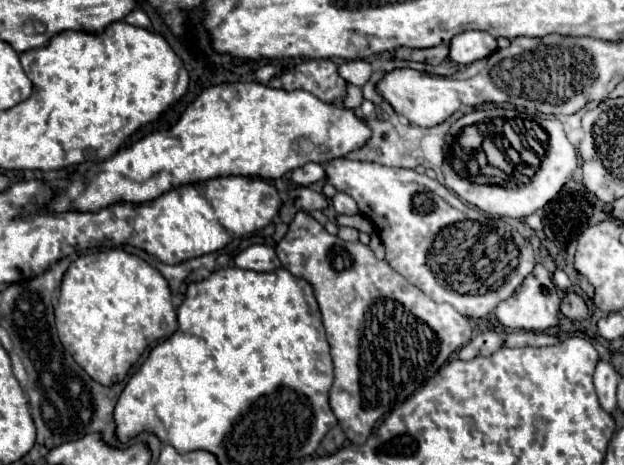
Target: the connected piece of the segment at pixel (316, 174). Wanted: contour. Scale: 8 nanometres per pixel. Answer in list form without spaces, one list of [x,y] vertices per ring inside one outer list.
[[[314,162],[304,164],[302,168],[296,168],[292,172],[292,180],[300,186],[310,186],[310,184],[322,180],[322,178],[326,178],[326,172],[324,172],[322,164],[314,164]]]

